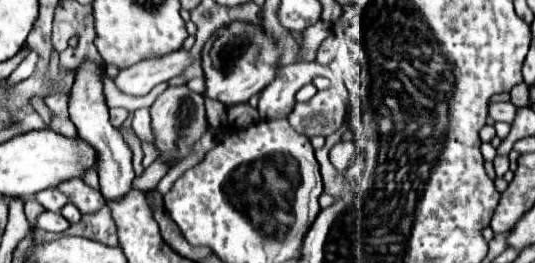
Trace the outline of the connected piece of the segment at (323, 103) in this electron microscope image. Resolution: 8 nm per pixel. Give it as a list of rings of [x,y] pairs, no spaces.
[[[326,89],[318,91],[306,103],[296,103],[294,111],[288,115],[288,121],[298,133],[306,137],[314,135],[328,137],[344,123],[344,117],[346,117],[344,99],[336,93],[336,89]]]

